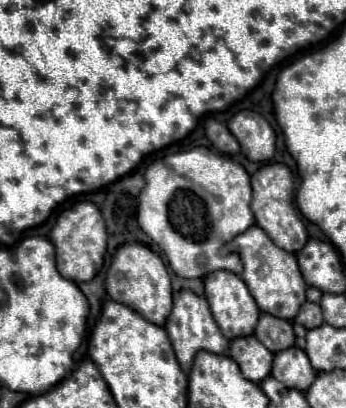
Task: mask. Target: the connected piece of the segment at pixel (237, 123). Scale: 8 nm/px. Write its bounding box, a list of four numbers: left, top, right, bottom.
[228,110,276,162]

